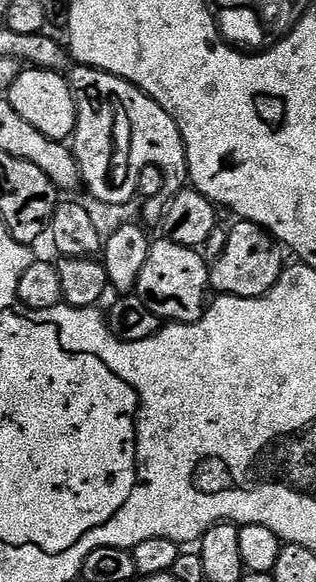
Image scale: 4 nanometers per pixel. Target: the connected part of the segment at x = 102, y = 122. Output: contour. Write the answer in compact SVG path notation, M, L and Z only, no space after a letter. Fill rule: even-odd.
M75 65L73 69L69 71L68 81L74 91L78 115L70 147L81 170L83 187L87 192L89 190L91 199L122 205L135 199L138 191L136 181L141 169L160 169L164 188L160 196L145 199L140 210L141 221L147 227L157 227L170 199L187 189L190 177L184 140L176 120L172 120L156 100L123 78L90 66Z

